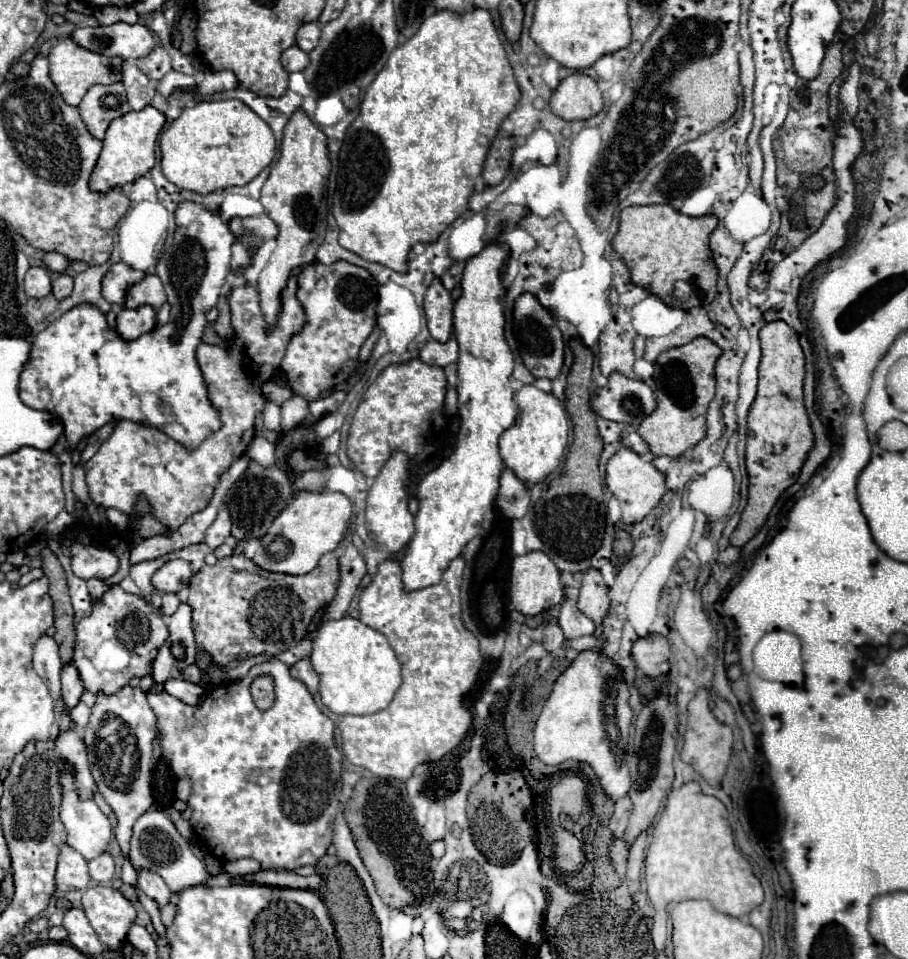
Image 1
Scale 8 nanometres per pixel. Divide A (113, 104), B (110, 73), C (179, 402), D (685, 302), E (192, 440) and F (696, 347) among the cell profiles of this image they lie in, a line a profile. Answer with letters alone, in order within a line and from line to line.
A
B
C E
D
F

